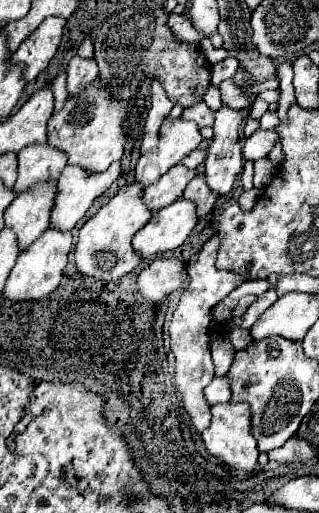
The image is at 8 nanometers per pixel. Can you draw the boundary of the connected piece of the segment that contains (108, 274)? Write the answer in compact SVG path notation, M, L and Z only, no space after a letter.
M139 182L125 184L117 192L117 196L109 200L107 206L103 206L95 216L91 216L81 226L75 246L75 266L81 274L91 276L95 280L119 280L121 276L137 268L141 260L139 256L135 256L131 238L151 220L151 210L145 206L141 196L143 196L143 184Z

